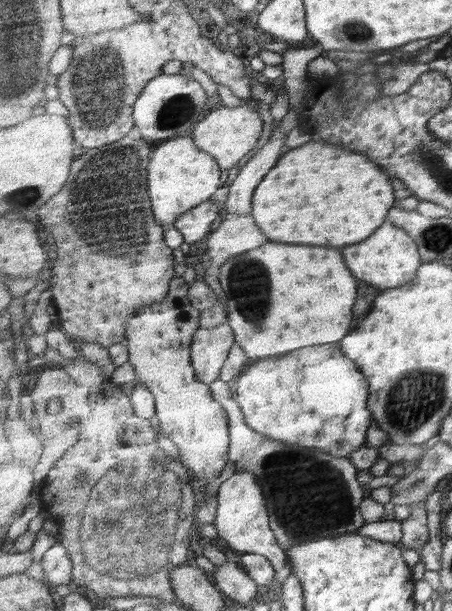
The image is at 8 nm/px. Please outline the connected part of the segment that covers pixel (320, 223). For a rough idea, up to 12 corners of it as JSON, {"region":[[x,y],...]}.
{"region":[[290,151],[256,191],[274,241],[346,247],[396,201],[366,155]]}

